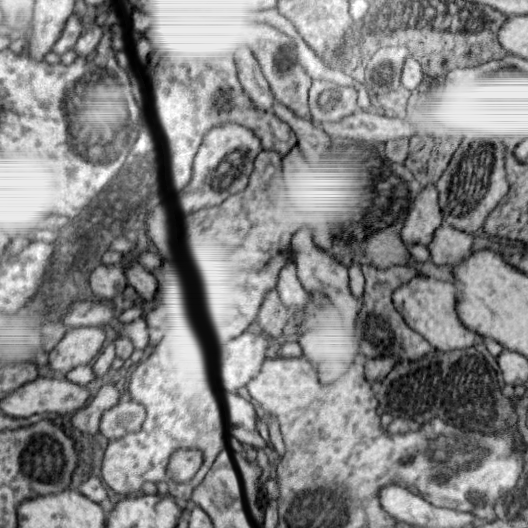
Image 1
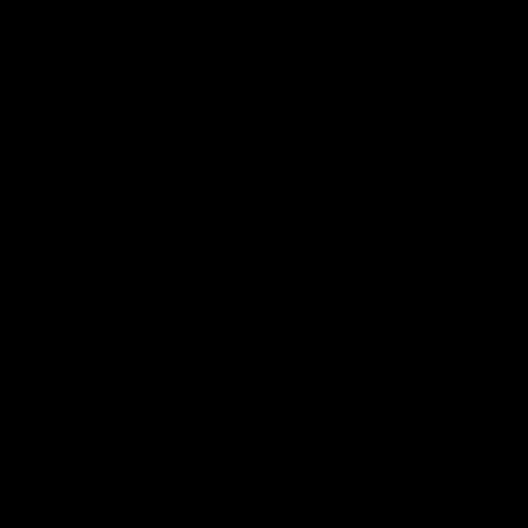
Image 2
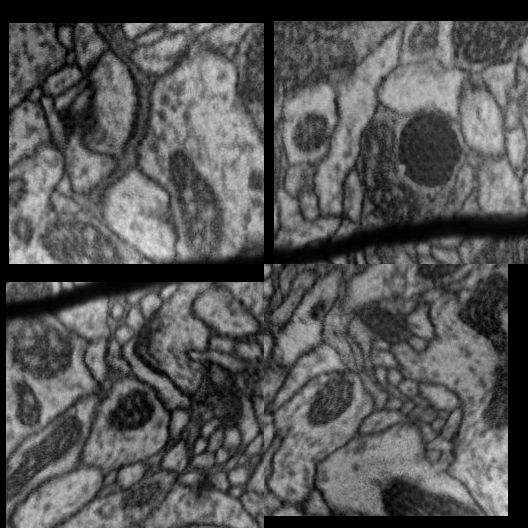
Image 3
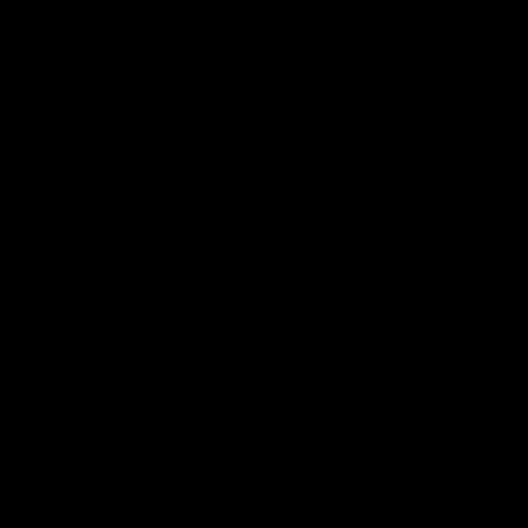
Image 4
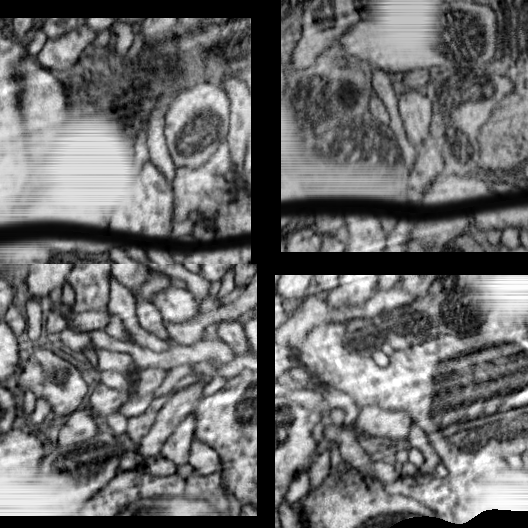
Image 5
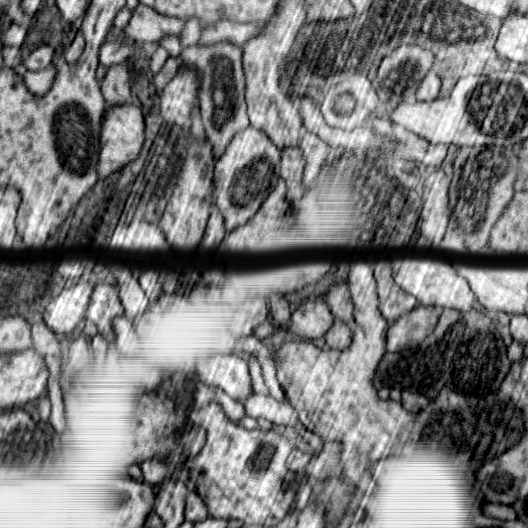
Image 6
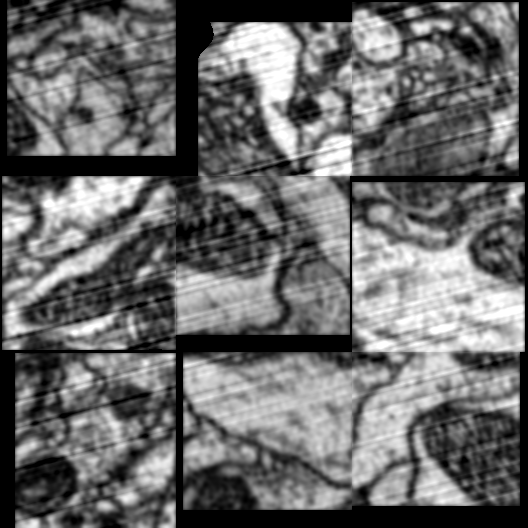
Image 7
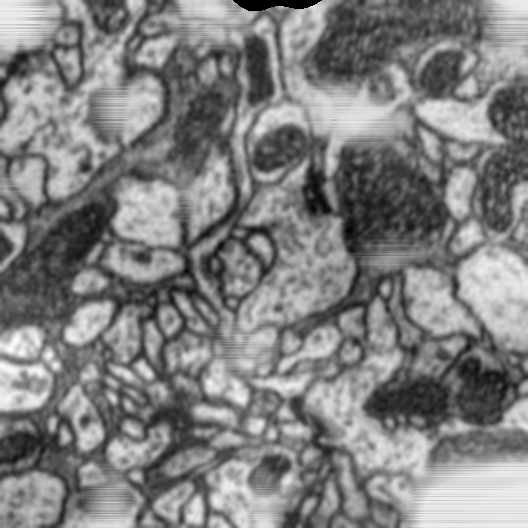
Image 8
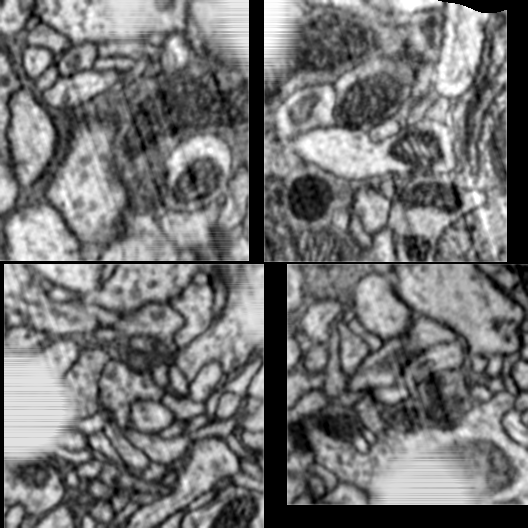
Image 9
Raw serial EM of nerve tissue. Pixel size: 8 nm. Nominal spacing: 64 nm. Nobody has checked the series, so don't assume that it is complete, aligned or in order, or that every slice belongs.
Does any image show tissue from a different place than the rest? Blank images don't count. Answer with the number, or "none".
7

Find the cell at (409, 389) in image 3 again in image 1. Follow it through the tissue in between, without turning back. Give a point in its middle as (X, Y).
(405, 507)

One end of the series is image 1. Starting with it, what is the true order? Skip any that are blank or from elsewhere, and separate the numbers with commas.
1, 6, 8, 5, 9, 3

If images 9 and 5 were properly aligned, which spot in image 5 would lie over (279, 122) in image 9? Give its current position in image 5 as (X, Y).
(308, 19)

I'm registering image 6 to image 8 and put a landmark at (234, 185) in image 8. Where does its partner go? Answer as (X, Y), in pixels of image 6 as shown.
(207, 222)

